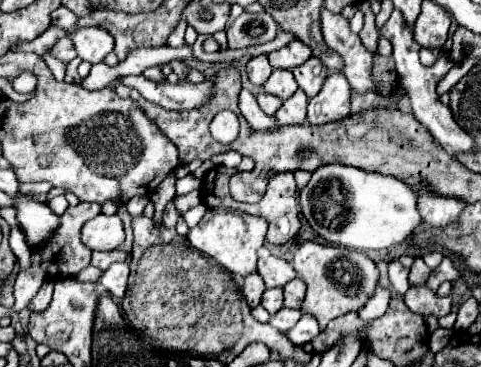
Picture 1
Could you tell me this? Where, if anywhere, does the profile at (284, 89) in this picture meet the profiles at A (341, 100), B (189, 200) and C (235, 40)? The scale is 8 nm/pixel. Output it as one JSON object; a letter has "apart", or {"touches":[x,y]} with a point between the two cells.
{"A":"apart","B":"apart","C":"apart"}

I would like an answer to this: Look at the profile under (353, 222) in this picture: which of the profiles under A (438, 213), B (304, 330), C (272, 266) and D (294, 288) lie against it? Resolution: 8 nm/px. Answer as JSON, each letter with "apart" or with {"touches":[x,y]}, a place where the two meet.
{"A":{"touches":[418,206]},"B":"apart","C":"apart","D":"apart"}

